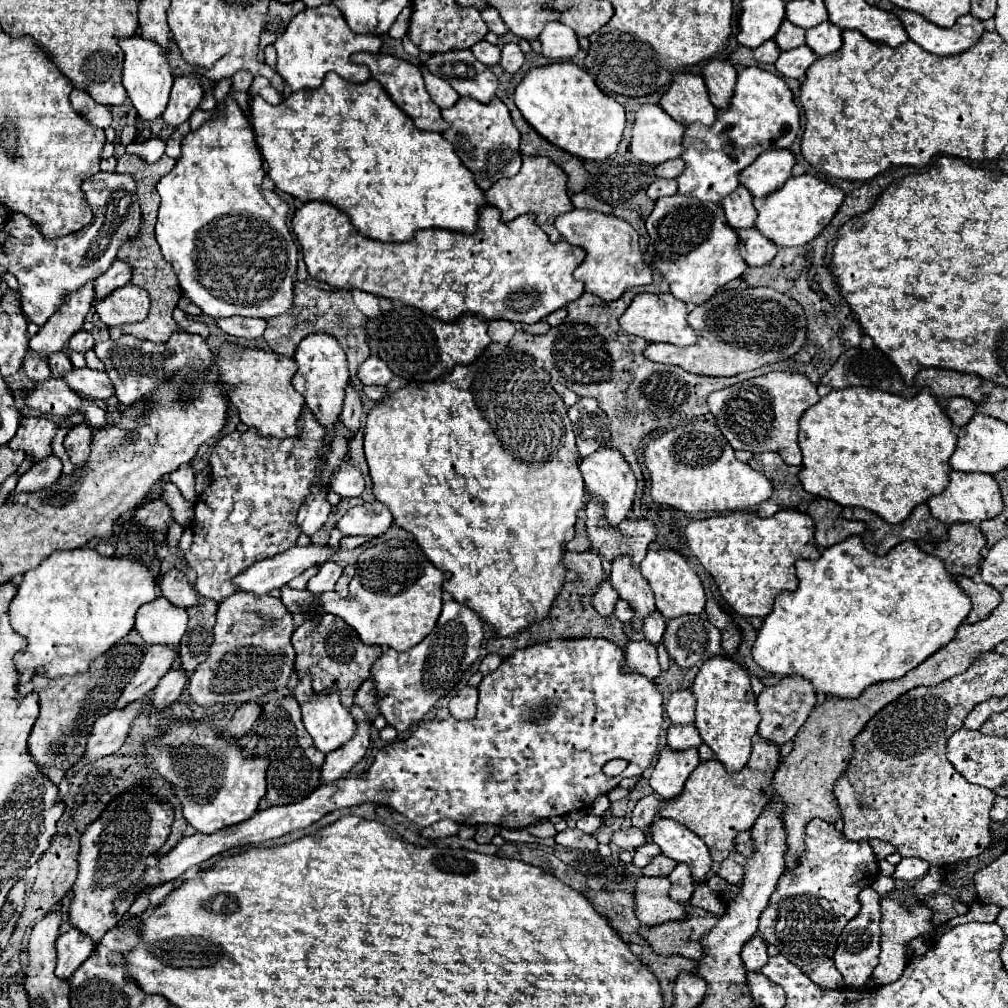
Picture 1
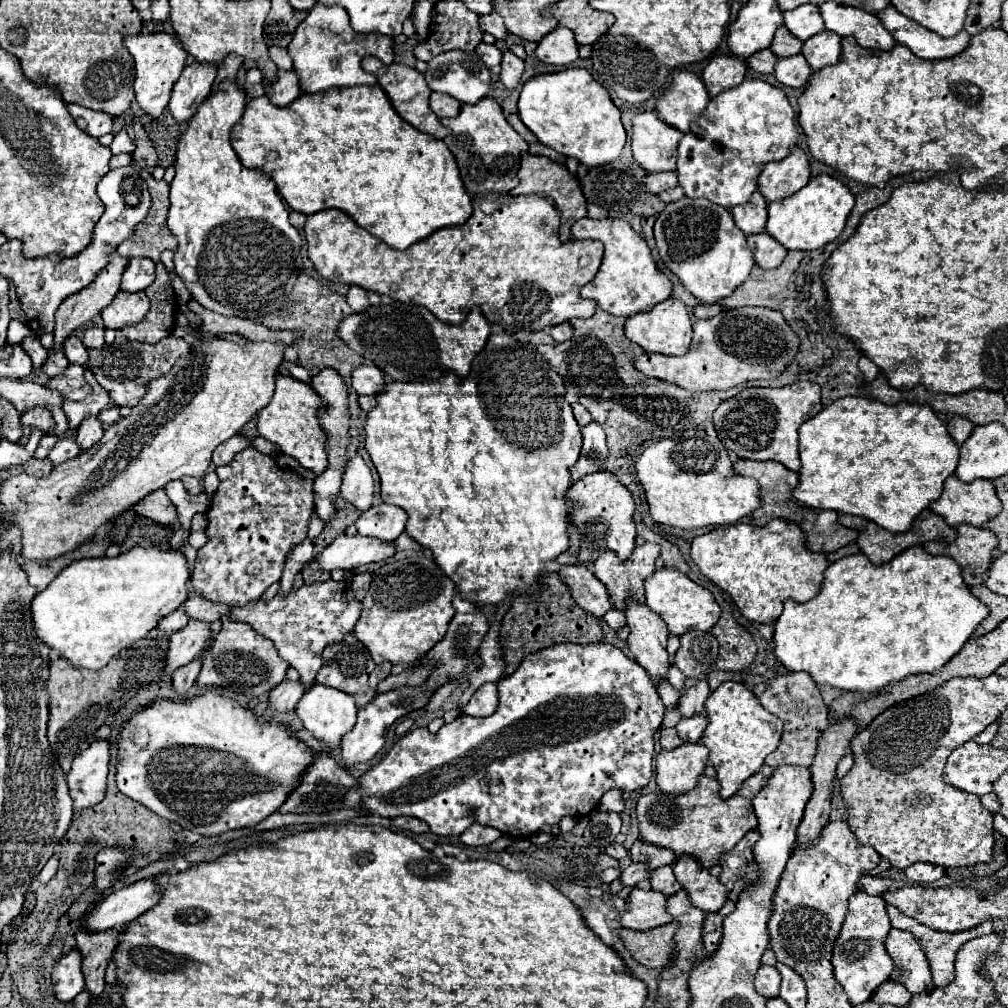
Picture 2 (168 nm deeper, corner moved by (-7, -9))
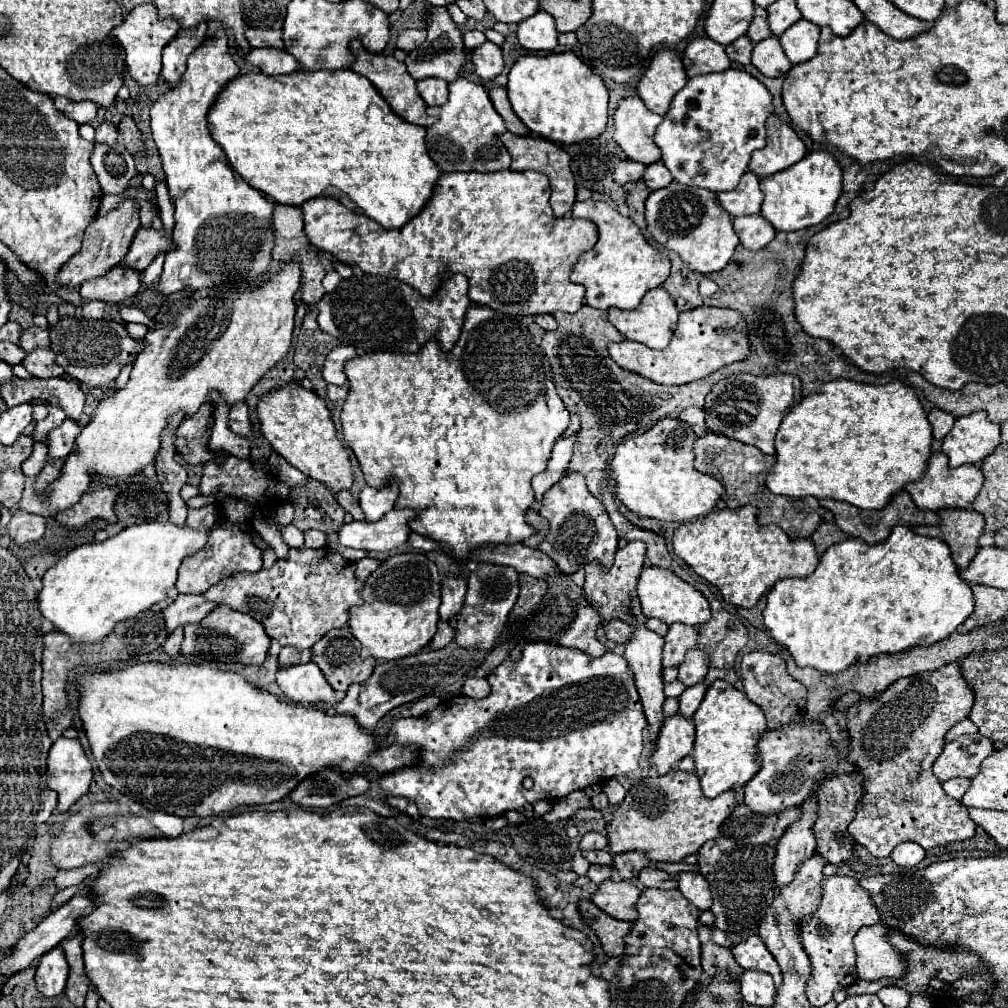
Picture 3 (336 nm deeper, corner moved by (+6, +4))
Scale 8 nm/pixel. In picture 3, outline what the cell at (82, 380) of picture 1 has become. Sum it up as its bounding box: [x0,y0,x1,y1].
[23,349,65,379]

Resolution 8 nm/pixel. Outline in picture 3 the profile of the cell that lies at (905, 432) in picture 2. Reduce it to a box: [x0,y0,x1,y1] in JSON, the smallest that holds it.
[767,379,933,509]

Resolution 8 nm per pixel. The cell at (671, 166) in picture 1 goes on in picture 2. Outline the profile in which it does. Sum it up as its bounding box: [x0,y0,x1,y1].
[644,172,678,194]

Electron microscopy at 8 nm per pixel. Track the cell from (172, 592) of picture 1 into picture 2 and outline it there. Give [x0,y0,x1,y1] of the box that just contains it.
[182,580,362,688]

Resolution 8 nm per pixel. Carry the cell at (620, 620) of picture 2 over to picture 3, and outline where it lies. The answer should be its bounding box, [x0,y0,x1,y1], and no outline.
[557,603,607,655]

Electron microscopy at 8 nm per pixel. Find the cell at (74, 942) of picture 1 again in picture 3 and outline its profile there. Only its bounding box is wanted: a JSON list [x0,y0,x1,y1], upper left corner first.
[35,947,69,997]

